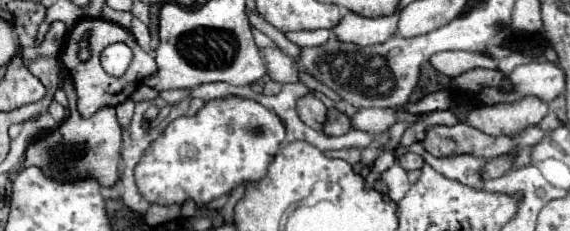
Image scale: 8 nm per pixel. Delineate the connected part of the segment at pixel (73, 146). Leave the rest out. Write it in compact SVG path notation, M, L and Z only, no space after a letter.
M65 79L63 89L69 97L69 117L59 125L59 129L49 131L35 139L25 153L25 167L37 165L45 171L45 175L53 175L55 179L71 179L71 177L95 177L101 185L111 187L119 179L119 163L121 163L121 127L115 117L115 107L103 107L89 119L83 119L77 111L77 95L73 79Z

